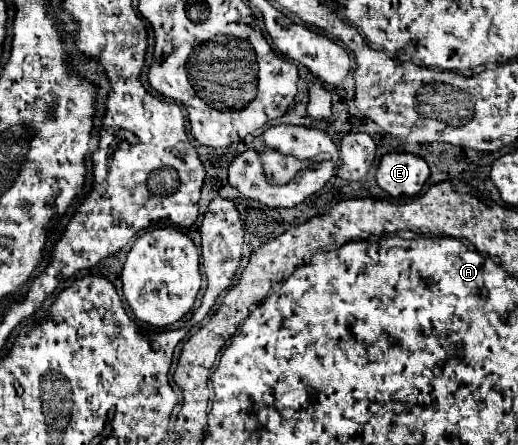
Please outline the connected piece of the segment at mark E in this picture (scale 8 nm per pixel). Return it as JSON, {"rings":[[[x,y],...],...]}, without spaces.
{"rings":[[[387,153],[379,161],[377,183],[391,197],[413,197],[429,177],[427,163],[411,153]]]}

